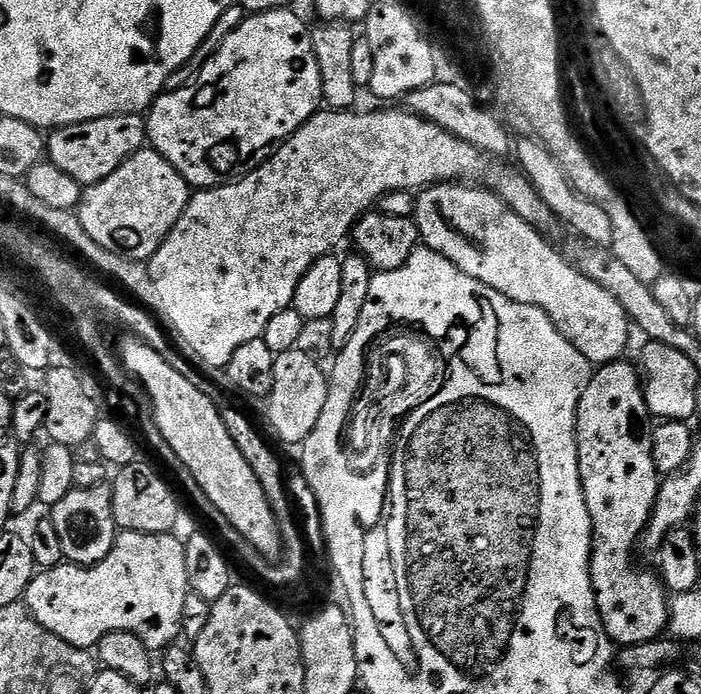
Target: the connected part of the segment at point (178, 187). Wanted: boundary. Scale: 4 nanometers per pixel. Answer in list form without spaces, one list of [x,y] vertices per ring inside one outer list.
[[[145,146],[121,161],[103,180],[83,189],[78,215],[87,234],[94,242],[98,242],[99,246],[104,246],[106,250],[132,254],[155,228],[163,229],[183,209],[189,195],[190,186],[181,178],[178,170],[174,170],[174,166],[170,166],[164,156],[159,156],[155,148]]]

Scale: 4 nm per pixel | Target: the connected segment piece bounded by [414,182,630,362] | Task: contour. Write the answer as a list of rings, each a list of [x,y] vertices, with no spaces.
[[[441,182],[425,187],[414,200],[414,228],[424,239],[421,240],[423,247],[442,254],[451,264],[458,266],[458,270],[470,274],[470,278],[498,290],[498,294],[506,294],[506,298],[541,308],[554,322],[558,334],[562,334],[562,338],[573,344],[589,362],[607,362],[623,353],[620,351],[628,344],[630,321],[620,303],[602,290],[598,282],[586,278],[568,263],[561,253],[559,256],[540,237],[543,235],[518,218],[518,214],[504,205],[495,192],[472,182]]]

